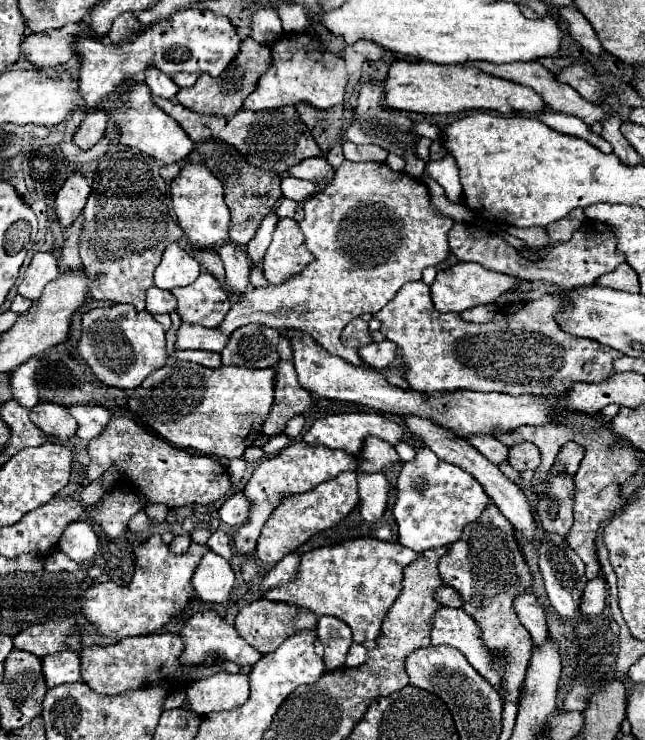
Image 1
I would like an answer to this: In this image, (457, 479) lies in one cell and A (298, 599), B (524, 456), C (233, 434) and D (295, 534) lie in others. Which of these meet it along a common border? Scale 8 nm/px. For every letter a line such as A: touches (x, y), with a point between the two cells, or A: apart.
A: touches (407, 547)
B: apart
C: apart
D: apart

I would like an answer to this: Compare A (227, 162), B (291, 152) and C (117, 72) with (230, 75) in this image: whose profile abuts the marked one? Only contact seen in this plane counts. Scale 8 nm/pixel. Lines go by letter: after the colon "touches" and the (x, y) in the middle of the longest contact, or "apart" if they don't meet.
A: apart
B: touches (207, 114)
C: touches (226, 67)

